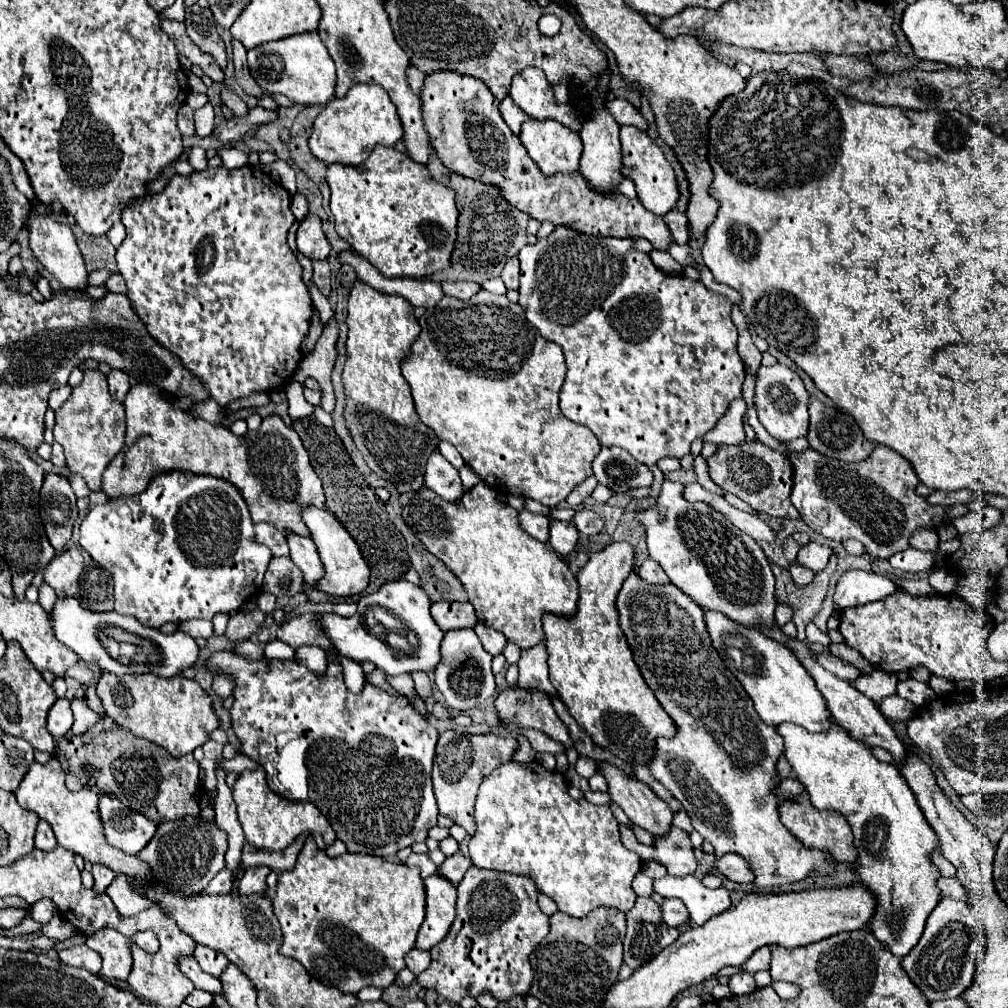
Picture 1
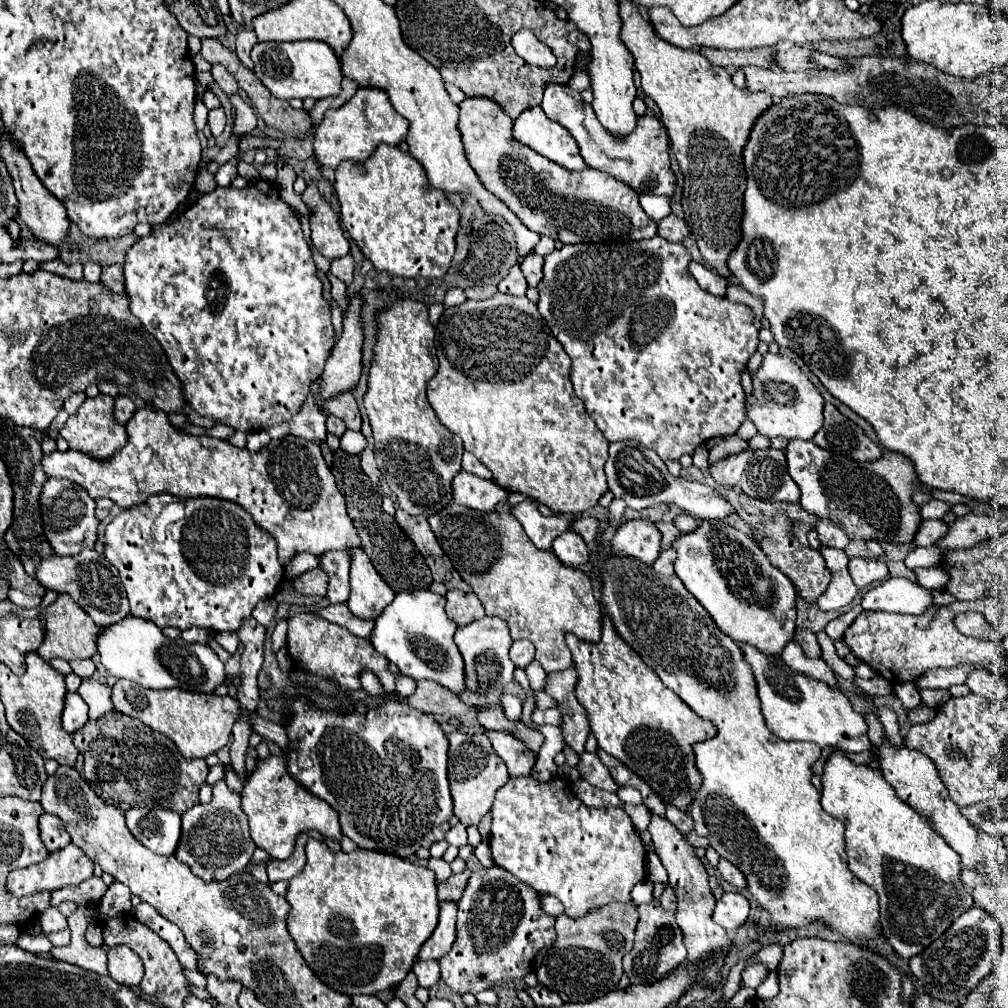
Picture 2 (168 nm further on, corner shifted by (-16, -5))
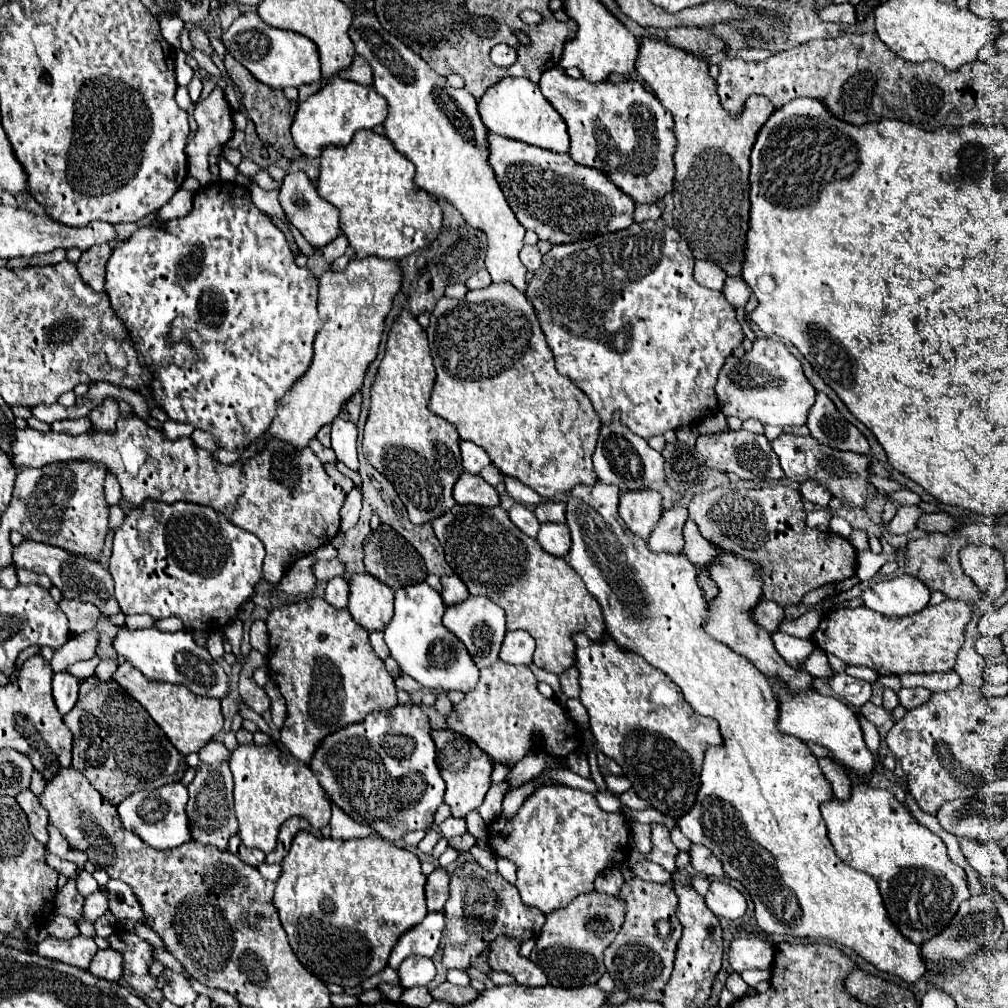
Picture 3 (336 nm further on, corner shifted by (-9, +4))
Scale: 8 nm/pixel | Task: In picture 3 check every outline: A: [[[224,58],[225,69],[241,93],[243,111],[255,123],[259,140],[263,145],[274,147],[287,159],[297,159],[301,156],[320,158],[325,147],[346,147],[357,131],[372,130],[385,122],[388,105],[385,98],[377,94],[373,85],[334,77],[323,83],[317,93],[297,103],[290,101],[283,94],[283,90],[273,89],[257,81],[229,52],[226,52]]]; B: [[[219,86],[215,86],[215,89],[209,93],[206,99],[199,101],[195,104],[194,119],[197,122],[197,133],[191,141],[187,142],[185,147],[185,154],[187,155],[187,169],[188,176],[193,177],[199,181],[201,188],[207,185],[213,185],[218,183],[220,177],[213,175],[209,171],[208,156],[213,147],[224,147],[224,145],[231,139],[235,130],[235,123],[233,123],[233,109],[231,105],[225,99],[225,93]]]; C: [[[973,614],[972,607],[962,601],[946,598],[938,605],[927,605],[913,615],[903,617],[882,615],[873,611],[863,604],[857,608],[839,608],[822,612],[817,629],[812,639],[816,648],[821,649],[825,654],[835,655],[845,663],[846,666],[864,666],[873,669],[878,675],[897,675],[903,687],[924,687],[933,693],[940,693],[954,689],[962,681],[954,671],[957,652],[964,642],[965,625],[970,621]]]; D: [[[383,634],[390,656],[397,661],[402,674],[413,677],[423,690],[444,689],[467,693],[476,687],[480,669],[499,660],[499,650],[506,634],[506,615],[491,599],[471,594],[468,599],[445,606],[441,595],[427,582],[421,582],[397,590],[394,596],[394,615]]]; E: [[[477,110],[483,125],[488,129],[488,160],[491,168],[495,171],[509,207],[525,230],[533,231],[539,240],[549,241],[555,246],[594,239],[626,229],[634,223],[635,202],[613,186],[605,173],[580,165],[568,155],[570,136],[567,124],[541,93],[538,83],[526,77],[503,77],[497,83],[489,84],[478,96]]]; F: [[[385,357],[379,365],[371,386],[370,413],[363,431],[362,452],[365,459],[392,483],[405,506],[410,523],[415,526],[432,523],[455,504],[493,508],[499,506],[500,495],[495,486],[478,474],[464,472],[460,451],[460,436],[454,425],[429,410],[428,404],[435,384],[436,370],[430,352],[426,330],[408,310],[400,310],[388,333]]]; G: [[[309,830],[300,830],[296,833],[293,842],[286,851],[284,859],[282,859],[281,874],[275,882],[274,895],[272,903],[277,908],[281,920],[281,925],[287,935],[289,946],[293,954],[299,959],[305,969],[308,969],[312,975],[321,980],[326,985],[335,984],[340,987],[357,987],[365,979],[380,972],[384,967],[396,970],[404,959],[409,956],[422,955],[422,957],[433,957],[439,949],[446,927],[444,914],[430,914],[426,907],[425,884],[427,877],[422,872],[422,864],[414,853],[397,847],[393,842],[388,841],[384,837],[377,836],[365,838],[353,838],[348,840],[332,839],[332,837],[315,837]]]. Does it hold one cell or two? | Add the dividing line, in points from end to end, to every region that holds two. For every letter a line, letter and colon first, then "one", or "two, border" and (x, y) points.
A: two, border (298, 103), (289, 131), (296, 148), (302, 155)
B: one
C: two, border (953, 670), (935, 671), (932, 673), (904, 673), (899, 676)
D: two, border (446, 606), (441, 617), (442, 624), (464, 645), (479, 669)
E: two, border (488, 132), (521, 140), (555, 152), (567, 153)
F: two, border (463, 471), (452, 488), (452, 497), (456, 503)
G: two, border (429, 913), (417, 924), (411, 926), (394, 943), (388, 956), (388, 964)

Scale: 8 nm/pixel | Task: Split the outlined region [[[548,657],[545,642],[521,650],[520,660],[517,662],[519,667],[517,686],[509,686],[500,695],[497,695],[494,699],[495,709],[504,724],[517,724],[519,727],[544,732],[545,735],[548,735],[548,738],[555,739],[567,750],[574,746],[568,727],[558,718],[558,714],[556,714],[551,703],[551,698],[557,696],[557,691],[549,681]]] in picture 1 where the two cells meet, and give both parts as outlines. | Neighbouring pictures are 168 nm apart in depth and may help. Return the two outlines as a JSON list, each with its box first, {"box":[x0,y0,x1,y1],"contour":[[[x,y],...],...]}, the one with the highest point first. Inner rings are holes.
[{"box":[517,642,557,698],"contour":[[[545,642],[521,650],[520,660],[517,662],[519,667],[517,686],[520,686],[520,689],[541,691],[549,698],[557,696],[555,687],[549,681],[548,657]]]},{"box":[494,686,574,750],"contour":[[[509,686],[494,700],[497,715],[504,724],[517,724],[519,727],[544,732],[566,750],[574,747],[568,727],[558,718],[551,698],[541,691],[526,691],[520,689],[520,686]]]}]

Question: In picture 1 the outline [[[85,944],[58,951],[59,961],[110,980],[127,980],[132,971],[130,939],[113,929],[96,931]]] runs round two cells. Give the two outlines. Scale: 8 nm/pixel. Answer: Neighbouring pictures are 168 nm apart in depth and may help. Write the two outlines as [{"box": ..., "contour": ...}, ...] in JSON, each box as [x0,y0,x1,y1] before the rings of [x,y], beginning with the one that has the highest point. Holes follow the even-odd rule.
[{"box":[85,929,133,980],"contour":[[[104,929],[87,936],[85,941],[85,945],[102,959],[99,976],[110,980],[127,980],[133,964],[129,938],[113,929]]]},{"box":[57,944,102,975],"contour":[[[85,944],[82,946],[73,946],[68,949],[60,949],[57,953],[61,963],[73,967],[82,967],[85,970],[91,971],[94,975],[100,974],[102,959],[96,951],[92,951]]]}]

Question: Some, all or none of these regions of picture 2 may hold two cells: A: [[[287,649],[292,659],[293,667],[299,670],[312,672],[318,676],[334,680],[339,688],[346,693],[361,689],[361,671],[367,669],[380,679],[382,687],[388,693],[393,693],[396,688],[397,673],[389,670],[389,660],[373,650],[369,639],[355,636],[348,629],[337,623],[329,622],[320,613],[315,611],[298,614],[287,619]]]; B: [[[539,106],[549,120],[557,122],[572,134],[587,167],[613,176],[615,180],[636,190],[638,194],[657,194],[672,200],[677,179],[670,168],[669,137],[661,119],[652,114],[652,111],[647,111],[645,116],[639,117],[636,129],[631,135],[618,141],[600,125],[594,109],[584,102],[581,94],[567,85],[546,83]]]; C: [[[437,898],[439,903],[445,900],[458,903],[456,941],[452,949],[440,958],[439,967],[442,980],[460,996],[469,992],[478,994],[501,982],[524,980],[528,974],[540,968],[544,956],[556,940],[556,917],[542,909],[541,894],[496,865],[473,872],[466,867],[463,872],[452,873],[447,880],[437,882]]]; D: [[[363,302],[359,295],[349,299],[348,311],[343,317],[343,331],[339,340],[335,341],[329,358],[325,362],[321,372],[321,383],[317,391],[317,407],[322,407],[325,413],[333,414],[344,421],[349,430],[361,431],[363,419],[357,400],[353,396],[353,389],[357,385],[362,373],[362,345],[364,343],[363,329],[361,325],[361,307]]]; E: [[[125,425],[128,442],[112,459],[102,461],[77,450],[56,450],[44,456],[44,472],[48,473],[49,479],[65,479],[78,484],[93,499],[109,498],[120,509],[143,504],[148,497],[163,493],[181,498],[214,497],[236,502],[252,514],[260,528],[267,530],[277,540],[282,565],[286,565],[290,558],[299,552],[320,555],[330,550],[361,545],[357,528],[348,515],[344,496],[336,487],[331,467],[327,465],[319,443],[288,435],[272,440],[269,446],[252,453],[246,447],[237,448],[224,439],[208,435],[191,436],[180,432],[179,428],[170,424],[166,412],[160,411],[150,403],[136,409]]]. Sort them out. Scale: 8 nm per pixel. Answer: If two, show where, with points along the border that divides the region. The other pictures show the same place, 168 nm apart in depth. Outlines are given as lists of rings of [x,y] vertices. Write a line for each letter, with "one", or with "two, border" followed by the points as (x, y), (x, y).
A: one
B: one
C: two, border (471, 872), (465, 887), (458, 902)
D: two, border (351, 392), (344, 390), (329, 397), (323, 397), (320, 400), (322, 406)
E: one

